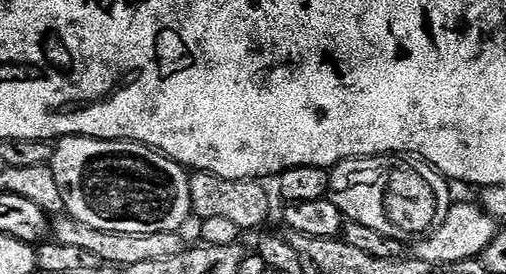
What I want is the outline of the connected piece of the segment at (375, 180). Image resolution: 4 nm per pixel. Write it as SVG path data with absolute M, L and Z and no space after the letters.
M380 154L377 158L346 158L331 170L329 197L347 222L363 224L385 237L406 243L440 226L453 204L452 187L434 166L411 156Z

